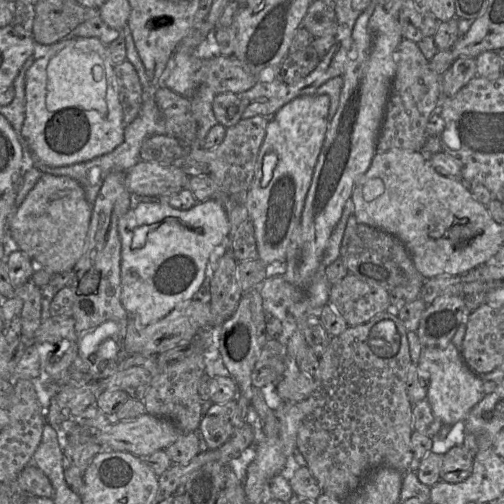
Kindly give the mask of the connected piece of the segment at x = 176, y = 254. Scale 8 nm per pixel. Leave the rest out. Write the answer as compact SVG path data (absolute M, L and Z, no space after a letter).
M215 199L197 202L188 210L179 210L161 202L141 202L131 207L118 222L120 249L121 303L128 314L149 325L177 306L193 300L205 279L211 253L228 242L230 224L222 204Z

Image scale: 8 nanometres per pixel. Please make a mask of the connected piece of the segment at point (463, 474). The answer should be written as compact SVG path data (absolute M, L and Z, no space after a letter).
M463 445L452 447L444 454L440 479L448 483L463 482L472 473L474 457Z

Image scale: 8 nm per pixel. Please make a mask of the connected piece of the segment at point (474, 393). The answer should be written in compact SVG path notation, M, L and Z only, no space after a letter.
M450 342L445 348L422 348L418 368L427 380L427 397L432 412L443 425L454 425L466 418L484 396L482 378L463 360L460 350Z

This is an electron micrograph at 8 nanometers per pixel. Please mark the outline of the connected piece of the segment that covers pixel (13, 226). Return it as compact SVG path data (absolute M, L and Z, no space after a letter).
M45 173L39 178L37 183L30 190L25 200L18 209L15 209L15 203L14 203L14 213L10 216L10 219L8 221L8 233L10 233L14 241L19 246L20 250L25 252L30 257L31 260L36 261L36 263L39 266L41 266L43 269L46 269L48 272L57 274L60 272L73 270L75 265L81 258L86 245L91 214L92 214L92 206L87 202L84 190L77 181L67 176L55 176Z

